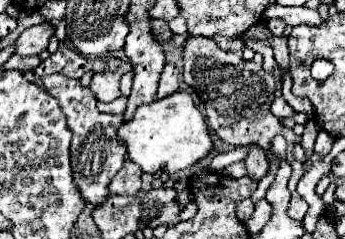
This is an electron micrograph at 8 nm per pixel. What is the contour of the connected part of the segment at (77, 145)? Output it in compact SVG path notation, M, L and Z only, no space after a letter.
M47 75L43 77L45 91L59 101L61 111L67 117L67 127L73 131L71 141L71 169L75 185L83 195L83 201L99 207L109 197L109 183L123 167L125 161L125 147L117 141L117 129L121 125L121 117L105 115L97 109L97 99L89 87L81 87L77 79L69 79L65 75Z

